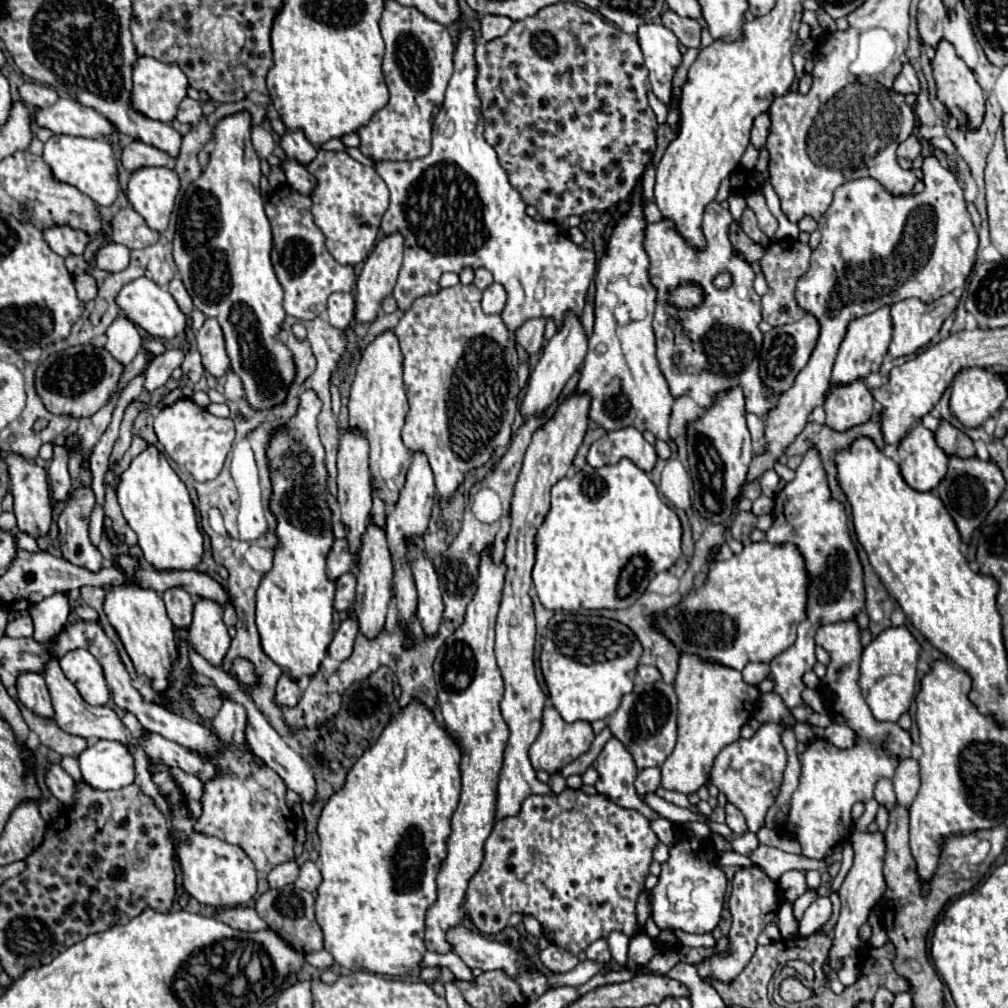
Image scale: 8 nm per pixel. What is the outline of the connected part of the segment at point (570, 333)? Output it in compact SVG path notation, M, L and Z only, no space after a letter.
M566 314L562 330L558 330L556 336L544 346L544 354L530 374L526 394L524 394L524 400L520 404L520 414L522 414L524 420L540 416L548 406L552 406L560 398L562 388L572 378L572 374L578 370L578 366L584 362L586 346L588 346L588 338L584 334L584 328L582 328L580 320L574 314Z

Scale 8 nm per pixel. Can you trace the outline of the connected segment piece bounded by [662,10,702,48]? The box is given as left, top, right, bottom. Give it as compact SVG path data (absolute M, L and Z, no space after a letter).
M666 10L666 12L662 14L662 24L664 24L666 28L670 28L670 30L676 34L676 38L678 38L686 48L700 48L700 32L702 32L702 28L700 28L700 24L698 24L696 20L692 20L692 18L682 18L682 16L678 16L676 12Z

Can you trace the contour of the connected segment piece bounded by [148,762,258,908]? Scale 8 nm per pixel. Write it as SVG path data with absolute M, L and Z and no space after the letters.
M148 762L148 772L170 808L170 830L178 840L178 858L182 868L184 890L200 904L214 908L234 908L250 902L258 886L256 886L256 868L252 860L246 856L246 852L240 846L232 846L216 836L206 836L202 832L196 832L194 828L196 818L192 818L192 812L186 806L184 790L172 776L170 766Z

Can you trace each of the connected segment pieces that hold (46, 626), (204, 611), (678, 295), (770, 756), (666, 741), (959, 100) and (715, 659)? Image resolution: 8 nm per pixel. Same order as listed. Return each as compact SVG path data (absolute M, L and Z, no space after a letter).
M54 594L34 604L30 608L30 618L34 620L34 638L38 642L46 642L54 638L54 634L58 634L62 626L66 626L68 612L70 608L66 594Z
M198 600L194 604L194 620L188 630L192 648L212 666L220 666L228 648L230 634L222 622L222 606L214 600Z
M686 284L686 286L680 286L678 290L674 290L670 302L674 306L698 306L702 302L702 290L698 290L698 286L694 284Z
M784 722L762 724L752 738L740 738L738 742L732 742L714 760L710 782L716 784L718 790L726 794L726 798L744 814L750 832L760 830L768 808L774 804L782 786L782 772L788 760L786 748L782 746L784 728Z
M662 680L654 684L640 684L634 686L626 698L622 698L622 704L618 706L616 714L608 718L608 728L614 738L622 742L622 746L632 754L638 772L642 772L648 766L660 766L676 744L676 692L674 686L664 684Z
M942 40L938 44L936 50L936 58L932 60L932 70L934 70L934 80L936 80L936 94L938 100L950 110L952 106L960 108L966 114L968 120L968 128L970 130L978 130L982 120L984 120L984 96L982 96L982 88L978 86L972 70L964 64L962 58L956 56L956 50L952 44L948 44L946 40Z
M752 542L746 544L742 554L732 556L730 560L714 560L706 572L704 584L700 588L696 588L694 592L686 594L682 598L682 602L678 606L666 608L662 614L652 614L654 618L654 630L658 630L660 634L664 634L676 648L680 654L694 654L698 656L702 662L712 662L712 664L720 664L720 666L728 666L734 670L742 670L748 662L770 662L774 656L782 654L786 648L790 648L796 642L796 628L798 624L806 618L806 570L804 570L804 562L802 562L802 554L798 554L798 548L794 544L782 544L782 546L772 546L770 542Z

